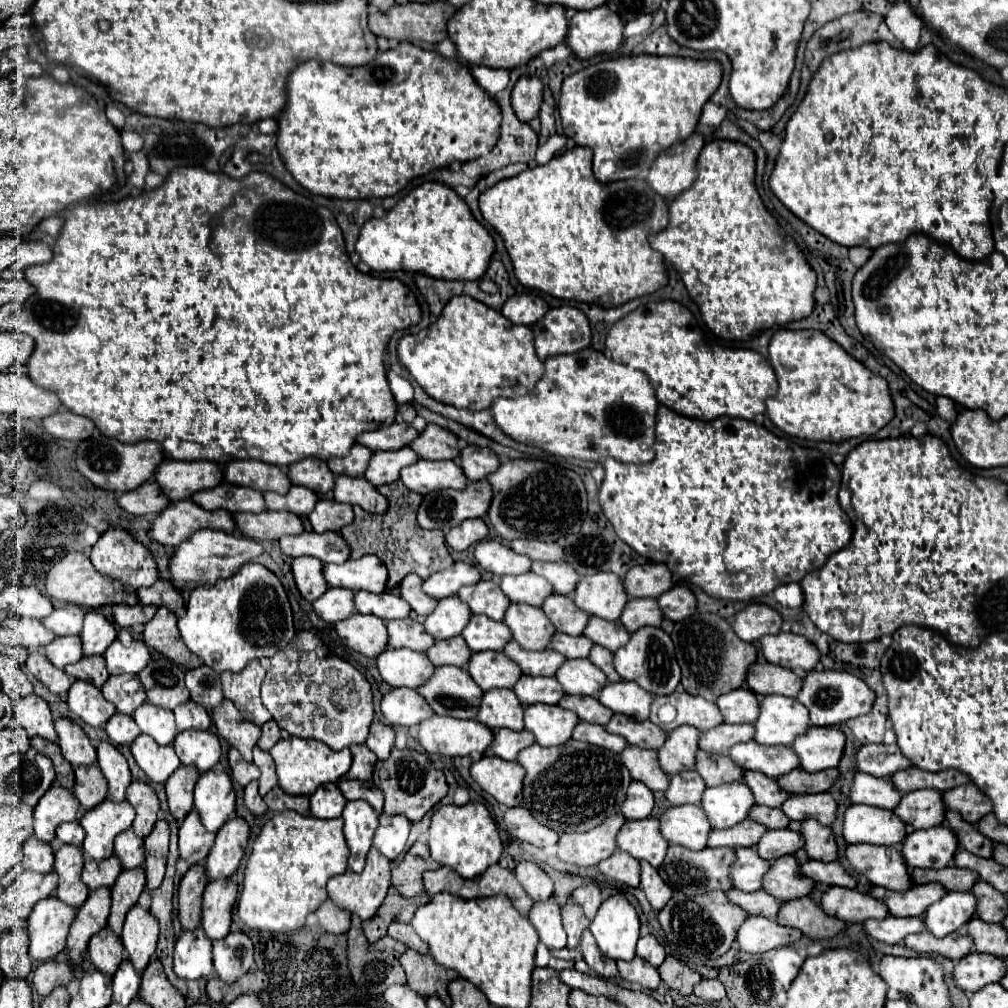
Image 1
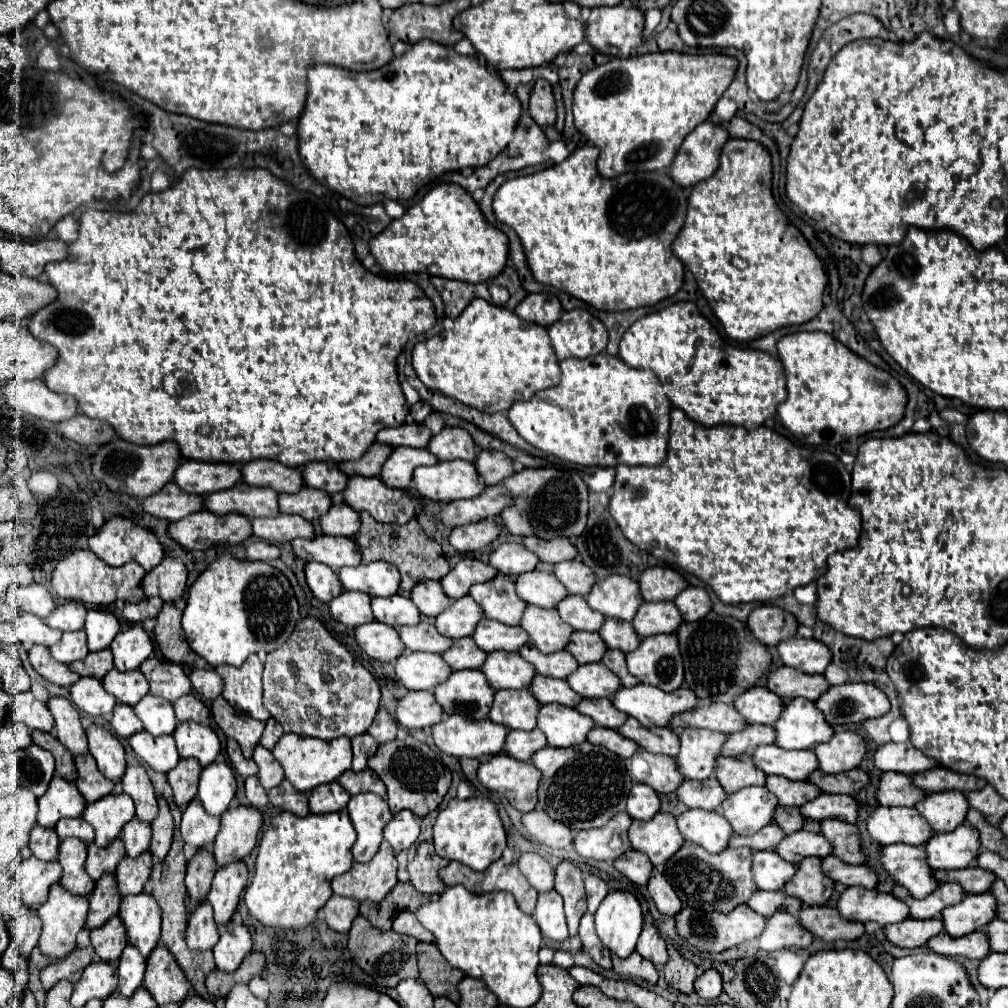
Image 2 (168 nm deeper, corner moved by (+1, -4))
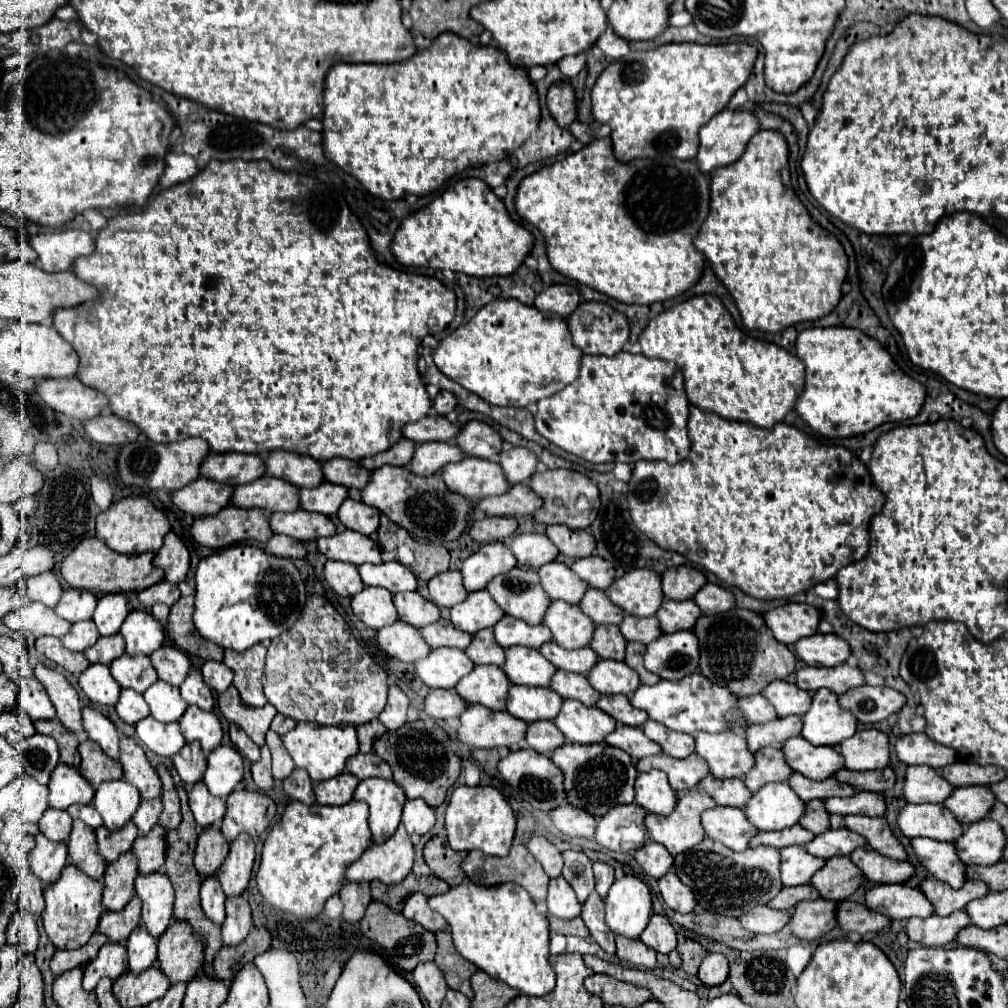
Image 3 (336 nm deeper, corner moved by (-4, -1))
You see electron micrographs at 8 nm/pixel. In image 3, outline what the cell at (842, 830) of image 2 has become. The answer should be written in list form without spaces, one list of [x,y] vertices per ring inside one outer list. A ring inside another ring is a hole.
[[[847,815],[845,827],[861,837],[865,837],[867,845],[881,853],[887,859],[905,861],[907,853],[903,845],[897,841],[897,837],[887,827],[887,821],[883,817],[865,817],[865,815]],[[885,823],[885,825],[883,825]]]

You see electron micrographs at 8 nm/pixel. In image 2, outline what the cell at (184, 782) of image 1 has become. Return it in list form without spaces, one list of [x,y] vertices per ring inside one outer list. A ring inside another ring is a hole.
[[[180,760],[174,770],[168,772],[168,782],[174,790],[174,800],[180,808],[184,808],[190,800],[196,798],[200,772],[202,766],[196,760]]]

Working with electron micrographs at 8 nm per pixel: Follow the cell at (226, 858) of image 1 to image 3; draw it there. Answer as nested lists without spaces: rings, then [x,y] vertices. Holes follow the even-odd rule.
[[[235,791],[227,799],[227,813],[221,823],[221,833],[233,841],[239,833],[261,835],[275,817],[275,803],[271,797],[253,791]]]

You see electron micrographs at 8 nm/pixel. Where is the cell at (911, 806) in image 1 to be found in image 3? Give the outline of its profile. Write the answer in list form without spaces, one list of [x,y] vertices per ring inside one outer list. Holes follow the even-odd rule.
[[[973,785],[973,787],[957,787],[943,801],[943,807],[947,807],[961,825],[971,825],[983,819],[993,803],[995,797],[991,797],[989,787]]]

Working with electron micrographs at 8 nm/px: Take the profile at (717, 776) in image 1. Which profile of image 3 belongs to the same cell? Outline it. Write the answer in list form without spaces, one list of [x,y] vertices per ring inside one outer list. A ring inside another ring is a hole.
[[[763,747],[753,757],[755,757],[755,765],[743,779],[749,791],[755,791],[771,781],[787,781],[791,769],[783,761],[783,753],[779,747]]]

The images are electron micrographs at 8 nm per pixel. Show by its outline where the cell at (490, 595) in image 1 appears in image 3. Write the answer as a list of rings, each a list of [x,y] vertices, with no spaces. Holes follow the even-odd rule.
[[[513,567],[509,573],[491,579],[485,589],[505,611],[505,615],[517,617],[529,625],[541,623],[541,617],[551,601],[543,593],[539,577],[535,577],[533,569]]]

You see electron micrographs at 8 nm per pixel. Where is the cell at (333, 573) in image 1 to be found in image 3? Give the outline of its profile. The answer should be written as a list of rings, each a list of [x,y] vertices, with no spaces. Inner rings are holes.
[[[389,561],[389,563],[381,563],[381,565],[363,563],[357,567],[357,571],[365,585],[383,587],[387,591],[389,589],[407,589],[407,591],[417,589],[415,575],[399,561]]]

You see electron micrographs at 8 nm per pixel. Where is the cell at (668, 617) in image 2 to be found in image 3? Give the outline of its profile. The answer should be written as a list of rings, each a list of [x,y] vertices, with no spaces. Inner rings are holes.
[[[663,601],[657,609],[655,617],[659,619],[659,627],[663,633],[675,633],[683,629],[693,629],[695,621],[701,617],[695,601]]]

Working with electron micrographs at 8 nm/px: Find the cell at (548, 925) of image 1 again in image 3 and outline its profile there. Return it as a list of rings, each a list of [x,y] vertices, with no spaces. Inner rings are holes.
[[[555,877],[549,881],[549,893],[547,893],[547,909],[549,915],[569,921],[579,917],[581,913],[581,905],[571,889],[571,885],[563,879],[563,877]]]

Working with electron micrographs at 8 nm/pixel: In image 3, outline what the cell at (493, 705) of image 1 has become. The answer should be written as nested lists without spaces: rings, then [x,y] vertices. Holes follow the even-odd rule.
[[[511,685],[507,693],[507,711],[525,723],[553,719],[561,703],[563,699],[549,687]]]

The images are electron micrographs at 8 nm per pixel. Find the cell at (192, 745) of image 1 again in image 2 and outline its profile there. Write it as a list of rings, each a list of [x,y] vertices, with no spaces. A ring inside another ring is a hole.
[[[178,724],[174,730],[176,748],[182,758],[196,758],[200,766],[208,766],[220,754],[220,740],[210,726],[204,724]]]

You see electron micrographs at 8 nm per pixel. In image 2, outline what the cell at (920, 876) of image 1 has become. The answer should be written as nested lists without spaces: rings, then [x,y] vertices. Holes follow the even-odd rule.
[[[968,866],[962,870],[940,870],[936,872],[936,878],[944,882],[958,882],[966,894],[982,894],[990,890],[990,884],[996,880],[994,872],[984,870],[980,866]]]

